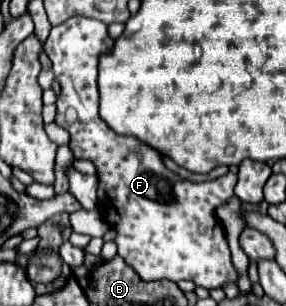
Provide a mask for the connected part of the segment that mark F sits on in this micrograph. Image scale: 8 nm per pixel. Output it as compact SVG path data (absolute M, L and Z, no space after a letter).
M74 16L66 20L64 24L58 24L52 28L48 40L44 42L44 50L48 58L52 60L52 70L56 80L62 86L62 94L56 102L58 114L56 124L66 126L66 130L72 136L70 148L74 150L76 158L88 158L94 162L98 170L98 212L104 216L104 220L118 232L116 244L118 254L142 276L142 280L192 280L198 286L204 288L220 288L226 282L236 282L238 274L230 260L228 242L224 236L224 228L214 216L216 206L226 202L226 184L236 184L236 174L226 174L214 180L206 182L190 182L182 180L178 174L170 172L158 152L154 148L146 148L146 144L138 144L134 136L118 136L112 132L112 128L106 128L106 122L98 116L98 58L106 52L110 52L114 46L114 40L108 34L108 26L92 20L92 18L80 18Z

